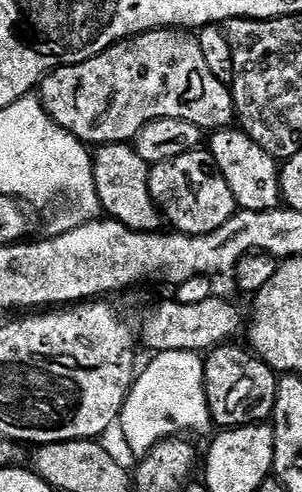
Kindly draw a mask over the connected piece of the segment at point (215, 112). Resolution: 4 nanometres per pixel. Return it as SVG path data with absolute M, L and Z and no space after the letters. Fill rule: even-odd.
M184 29L144 31L130 39L121 39L93 59L69 67L57 67L40 84L38 98L52 120L85 145L128 143L135 140L136 134L150 121L159 119L190 121L212 133L231 128L234 123L229 84L214 77L202 55L197 36Z

